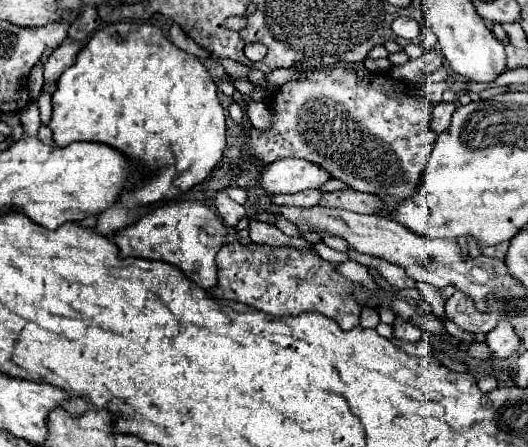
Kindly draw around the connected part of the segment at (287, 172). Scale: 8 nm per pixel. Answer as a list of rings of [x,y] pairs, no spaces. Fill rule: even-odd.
[[[282,159],[270,163],[260,181],[268,193],[298,193],[304,189],[322,187],[332,175],[316,163],[308,163],[304,159]]]

